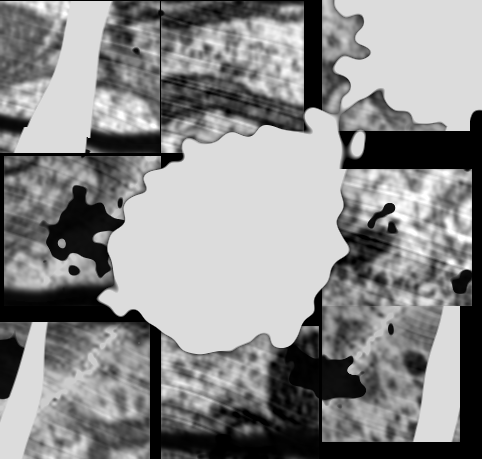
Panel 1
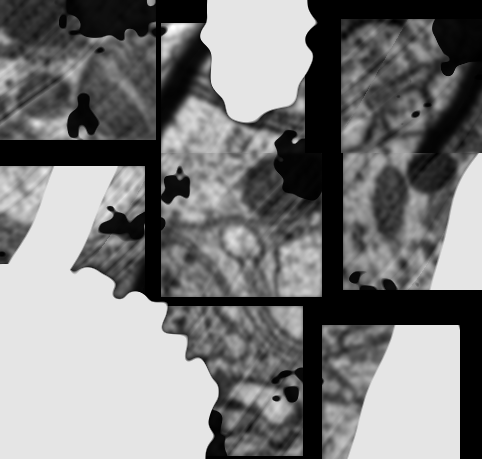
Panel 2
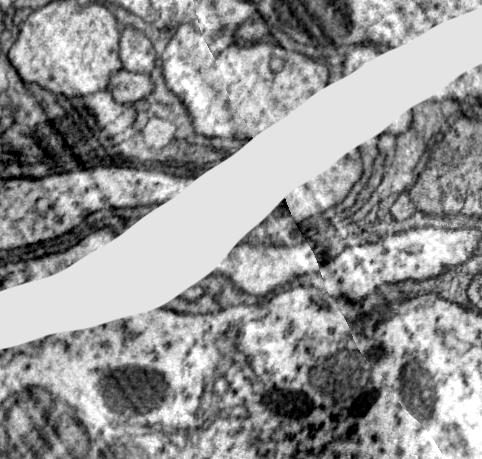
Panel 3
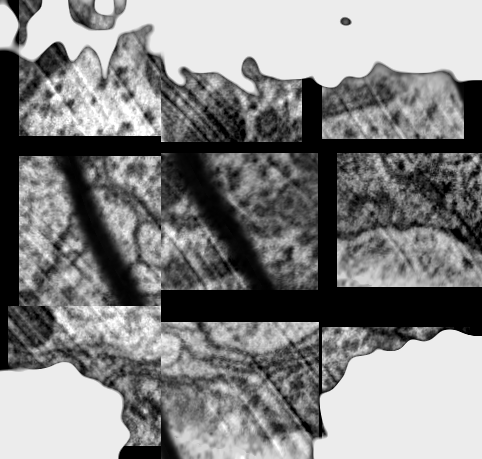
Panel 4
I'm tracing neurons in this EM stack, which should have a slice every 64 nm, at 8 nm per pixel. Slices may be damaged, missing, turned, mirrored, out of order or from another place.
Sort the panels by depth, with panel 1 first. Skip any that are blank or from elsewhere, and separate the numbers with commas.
1, 3, 2, 4

